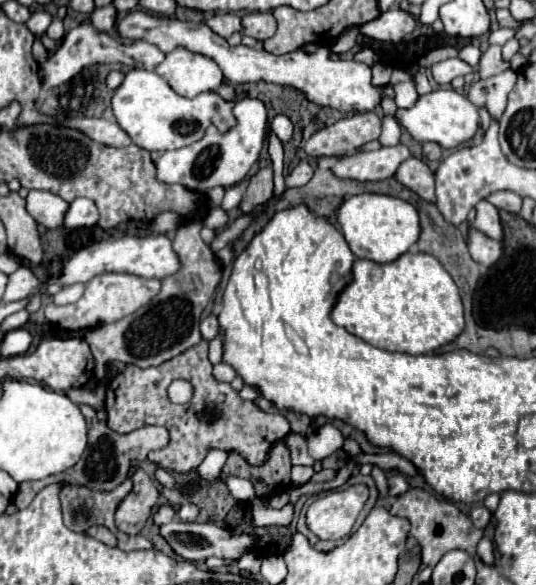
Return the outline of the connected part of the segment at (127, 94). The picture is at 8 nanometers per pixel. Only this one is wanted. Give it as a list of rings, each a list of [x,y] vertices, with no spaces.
[[[141,68],[129,70],[125,74],[125,80],[113,90],[113,96],[111,96],[111,108],[113,108],[117,124],[129,134],[129,138],[137,146],[141,146],[141,148],[145,148],[149,152],[153,152],[153,150],[161,150],[163,152],[163,150],[175,150],[175,148],[189,146],[189,144],[201,140],[205,128],[211,126],[211,124],[215,124],[221,132],[229,130],[229,126],[233,126],[233,112],[231,110],[233,110],[235,102],[237,100],[225,102],[223,98],[217,98],[217,92],[203,92],[203,94],[191,98],[191,100],[183,98],[159,74],[149,72],[149,70],[141,70]]]

